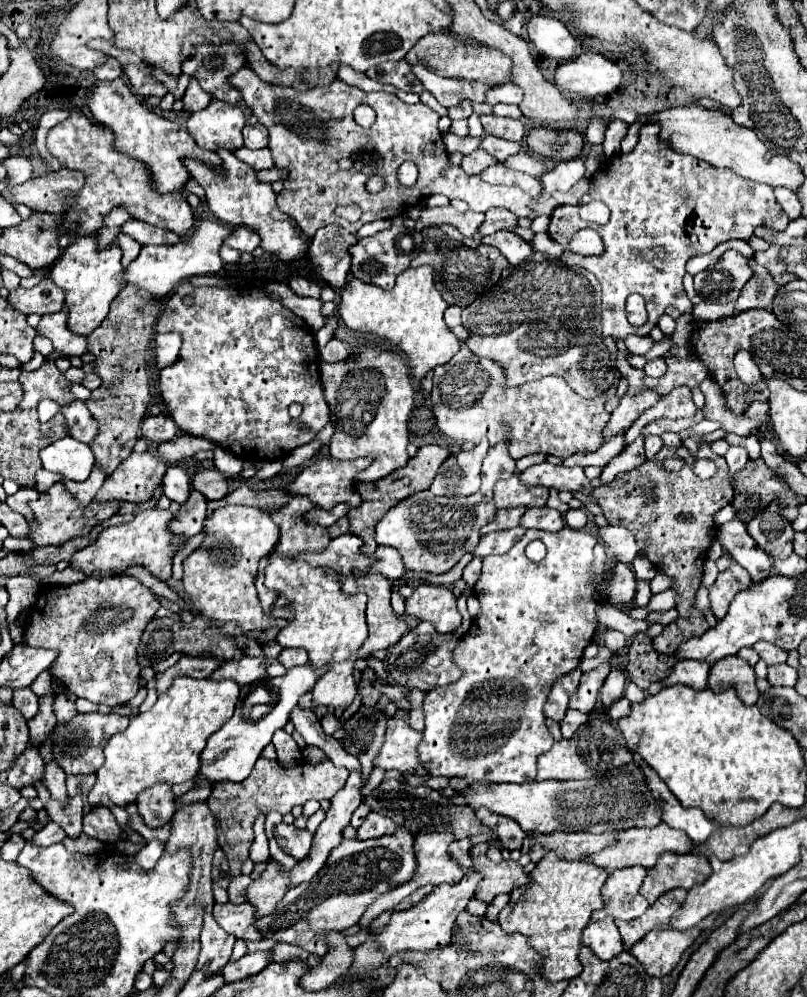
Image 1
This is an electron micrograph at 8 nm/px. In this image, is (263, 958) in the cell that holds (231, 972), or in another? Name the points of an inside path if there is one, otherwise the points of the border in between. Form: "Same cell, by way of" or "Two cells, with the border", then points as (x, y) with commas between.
Same cell, by way of (238, 975)

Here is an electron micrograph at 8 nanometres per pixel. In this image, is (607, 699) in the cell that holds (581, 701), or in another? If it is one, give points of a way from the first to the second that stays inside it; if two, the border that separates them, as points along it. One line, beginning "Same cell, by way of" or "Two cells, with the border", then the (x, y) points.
Two cells, with the border (599, 700), (598, 697), (600, 687), (603, 685), (603, 682), (605, 682), (605, 678), (607, 678), (609, 672), (614, 667)

